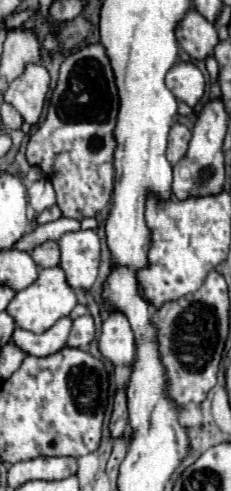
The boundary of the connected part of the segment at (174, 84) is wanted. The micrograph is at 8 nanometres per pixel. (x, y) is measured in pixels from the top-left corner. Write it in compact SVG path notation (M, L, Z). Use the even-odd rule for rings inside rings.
M176 62L168 76L166 76L166 86L168 90L180 100L186 102L188 106L194 106L202 94L204 94L204 76L192 62Z

